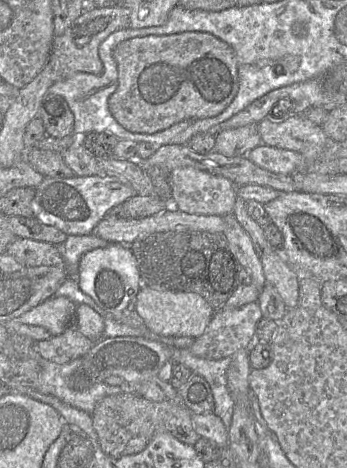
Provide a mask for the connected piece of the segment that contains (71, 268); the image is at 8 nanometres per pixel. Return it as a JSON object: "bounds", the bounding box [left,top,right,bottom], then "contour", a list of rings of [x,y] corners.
{"bounds":[57,234,111,281],"contour":[[[93,234],[67,235],[66,240],[57,247],[63,257],[68,277],[77,281],[82,256],[93,249],[105,248],[109,244],[111,243]]]}

